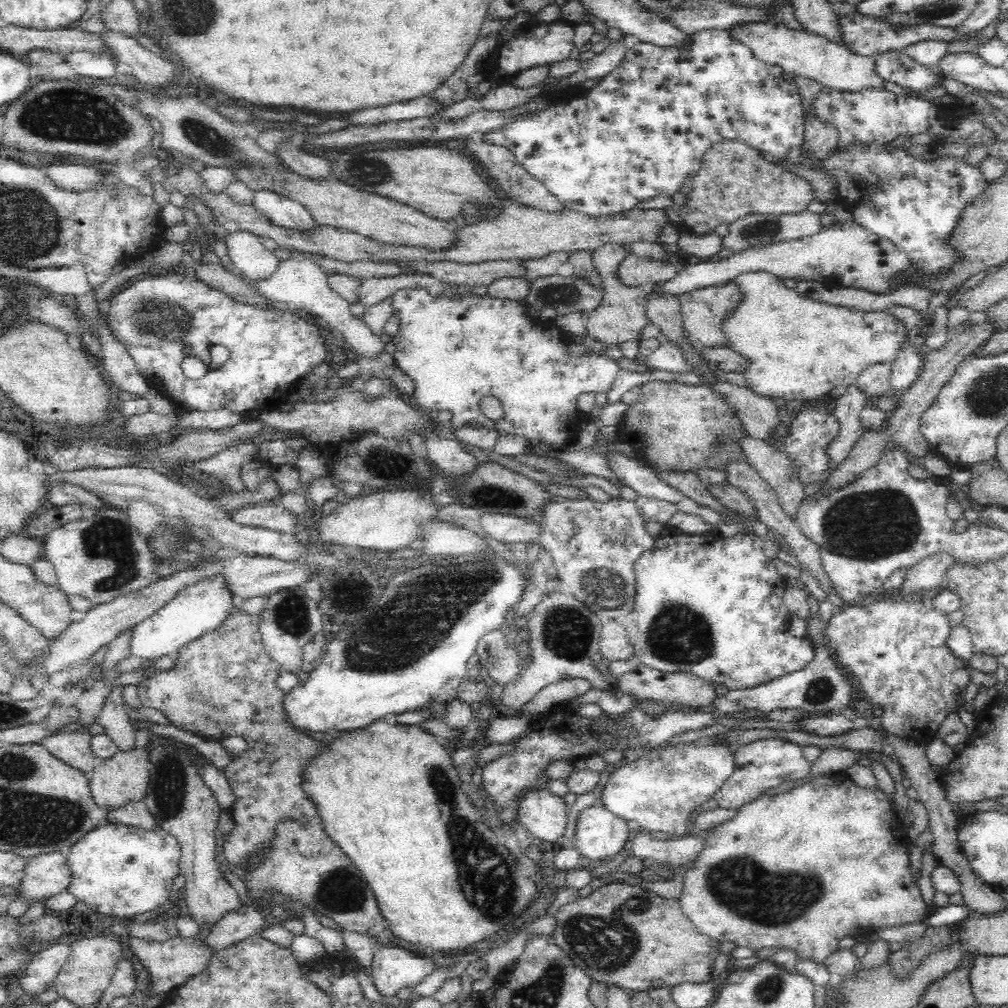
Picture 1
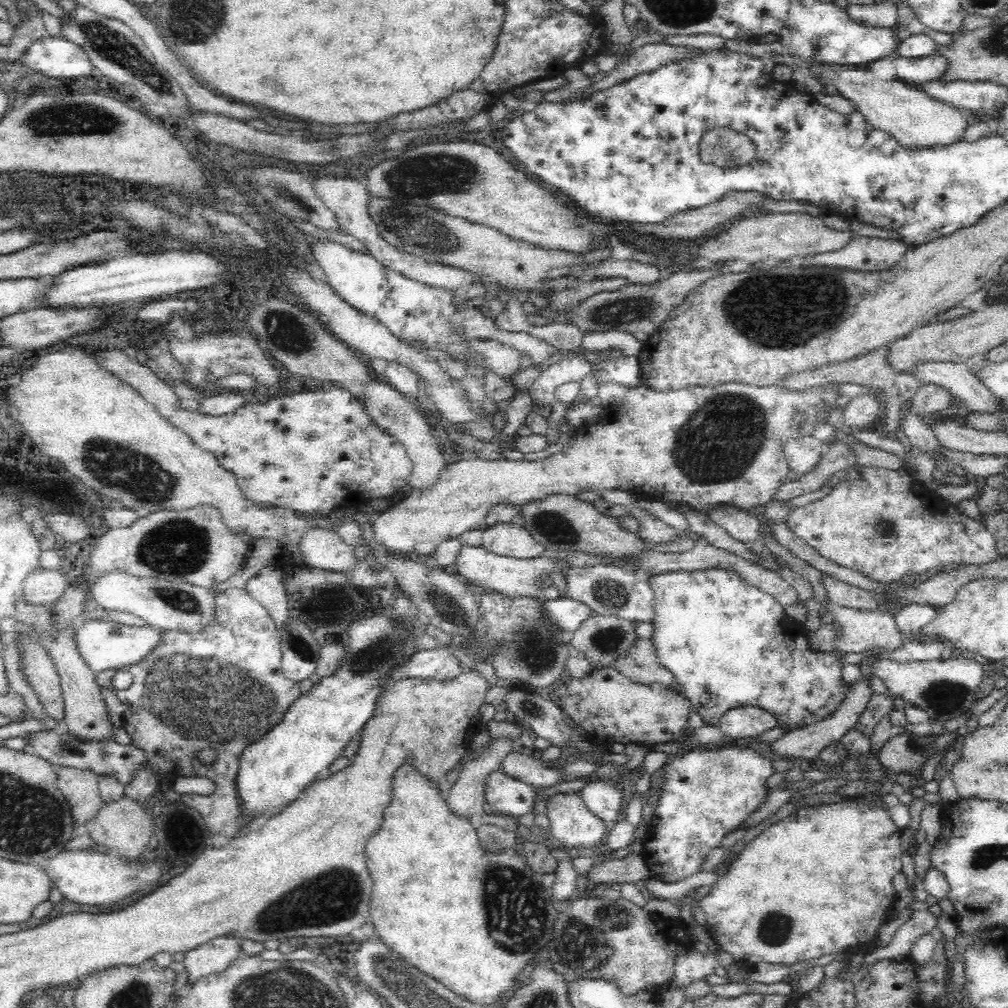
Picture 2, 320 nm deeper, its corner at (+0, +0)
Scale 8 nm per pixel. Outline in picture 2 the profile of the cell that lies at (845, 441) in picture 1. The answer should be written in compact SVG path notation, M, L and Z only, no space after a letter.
M858 463L849 465L843 470L844 478L832 484L830 494L826 494L816 502L796 508L788 516L786 523L799 539L814 548L824 558L848 570L859 572L876 585L880 585L880 589L884 590L874 593L877 608L881 608L882 603L887 601L885 591L900 582L906 574L918 576L938 566L968 565L971 567L990 564L1007 556L996 547L995 537L986 528L984 518L976 520L954 512L950 503L915 480L907 472L906 467L898 470L874 467L873 464L872 466L862 466Z

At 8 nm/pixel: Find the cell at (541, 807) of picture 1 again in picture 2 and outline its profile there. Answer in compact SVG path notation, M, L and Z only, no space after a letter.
M500 770L488 776L484 794L485 801L495 813L516 820L518 816L534 814L538 787L516 780Z

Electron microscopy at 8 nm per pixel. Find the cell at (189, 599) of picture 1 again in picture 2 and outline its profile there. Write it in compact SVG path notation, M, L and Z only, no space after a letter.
M89 620L76 630L76 643L88 667L97 674L104 670L122 669L142 662L160 646L162 634L162 630L143 623L140 626L120 626L112 622Z

